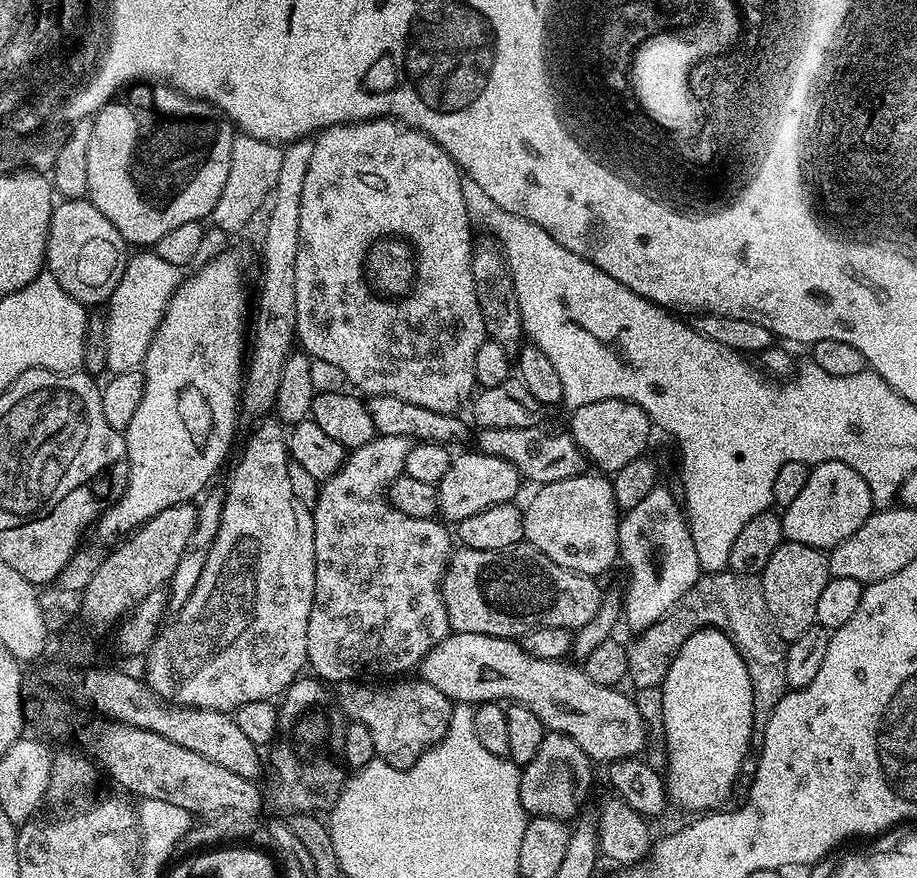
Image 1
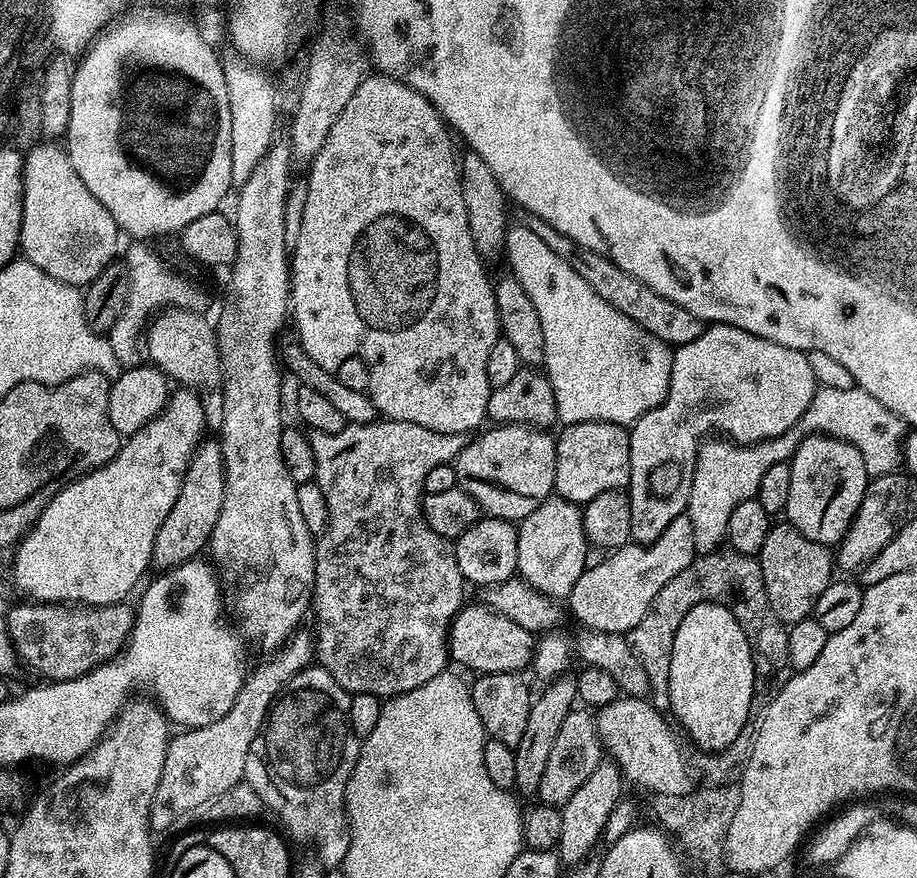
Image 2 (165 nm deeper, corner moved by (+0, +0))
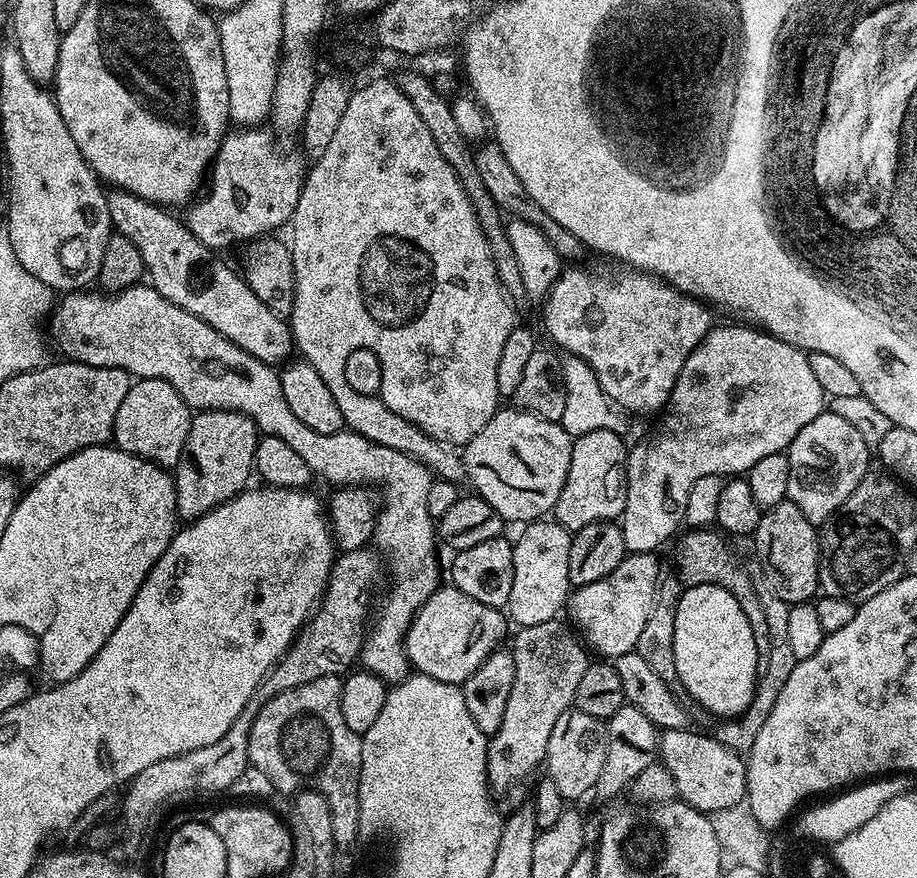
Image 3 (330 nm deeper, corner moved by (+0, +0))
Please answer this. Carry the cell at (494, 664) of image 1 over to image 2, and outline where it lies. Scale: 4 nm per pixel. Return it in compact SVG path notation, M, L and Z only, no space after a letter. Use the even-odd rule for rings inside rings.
M621 695L614 702L599 708L594 719L603 751L618 765L620 775L629 785L637 784L638 787L645 788L646 791L656 796L666 794L685 796L693 791L692 776L688 773L688 764L684 761L683 754L680 753L680 744L676 741L675 734L672 733L673 725L671 723L668 725L664 721L664 715L661 709L655 708L647 699Z

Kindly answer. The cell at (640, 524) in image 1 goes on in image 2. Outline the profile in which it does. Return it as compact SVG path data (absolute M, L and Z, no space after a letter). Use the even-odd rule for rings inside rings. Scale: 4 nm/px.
M708 324L694 342L679 345L672 353L666 398L654 406L654 410L640 413L628 434L630 482L626 491L630 498L632 540L639 545L652 544L674 518L686 512L702 438L709 434L726 434L727 439L745 446L772 440L799 425L802 414L812 405L817 387L805 353L758 338L758 334L750 334L738 326Z

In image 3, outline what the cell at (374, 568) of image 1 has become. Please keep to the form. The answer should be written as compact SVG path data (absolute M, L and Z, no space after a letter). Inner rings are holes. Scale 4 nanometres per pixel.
M141 282L127 288L121 292L113 292L105 294L103 291L95 290L77 290L59 297L58 303L54 308L54 320L56 316L56 344L65 352L69 361L78 364L89 364L90 366L102 366L103 368L121 368L126 370L128 375L133 378L141 380L161 380L162 382L170 382L170 386L174 386L174 390L178 390L178 394L187 402L188 407L193 410L207 410L209 408L221 408L222 410L230 410L231 412L241 412L246 414L255 422L257 429L263 435L273 436L274 438L282 438L282 442L287 442L298 455L306 462L306 466L310 466L310 470L317 477L320 476L324 480L329 480L332 486L367 486L369 489L377 490L380 488L379 495L382 497L382 507L379 509L376 517L376 531L374 533L374 544L378 549L381 557L387 558L386 572L392 575L392 589L384 596L384 601L380 604L380 609L375 609L374 623L367 629L364 645L360 651L360 659L358 661L359 667L366 672L372 672L378 678L382 678L384 683L391 686L393 684L401 684L403 680L410 675L410 665L408 662L408 654L405 648L405 640L408 634L408 628L412 625L412 620L415 619L420 607L429 600L436 589L441 587L442 580L440 580L440 560L436 557L436 544L438 545L438 528L434 523L434 517L430 514L430 510L426 510L426 497L430 490L434 479L434 473L413 457L407 456L405 453L400 453L398 450L391 449L387 446L375 444L368 441L362 434L354 433L349 430L342 432L335 432L334 434L318 434L318 430L310 430L310 426L305 426L298 417L290 411L290 406L286 406L286 397L282 394L282 382L280 381L280 372L275 367L266 362L262 362L258 358L254 358L250 354L246 354L246 350L242 350L238 346L234 346L234 342L230 342L222 334L218 334L218 330L214 330L214 326L210 326L206 322L202 322L202 318L198 318L194 314L190 314L186 310L182 310L178 306L174 306L174 302L170 302L166 298L162 298L162 294L158 294L158 290L149 286L147 283Z

